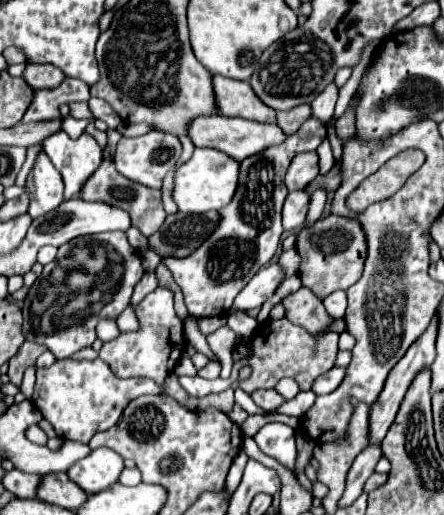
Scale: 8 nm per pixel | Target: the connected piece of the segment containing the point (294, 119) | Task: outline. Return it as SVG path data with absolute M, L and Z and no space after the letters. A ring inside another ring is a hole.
M303 104L299 108L291 108L287 112L277 112L277 124L283 128L283 132L287 134L293 134L301 128L301 124L305 120L311 118L311 106L309 104Z

